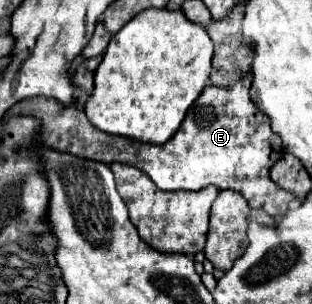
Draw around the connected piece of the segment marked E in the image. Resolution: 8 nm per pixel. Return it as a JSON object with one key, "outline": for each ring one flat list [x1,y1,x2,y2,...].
{"outline":[[246,75,244,79,238,81,238,85,234,85,228,91,212,91,210,87,204,87,204,91,200,93,200,97,194,101,194,105,188,109,180,129,176,131,176,135,164,143,164,145,150,145,150,143,140,143,134,139,126,139,126,137,112,137,106,135,110,141,108,143,84,143,80,137,76,137,76,127,92,127,86,119,86,115,82,111,78,111,74,105,70,105,66,111,68,113,60,113,58,117,54,117,54,125,44,125,44,145,52,147,56,151,66,151,66,153,74,153,78,157,86,157,86,159,96,159,102,161,106,165,120,161,120,163,128,163,138,167,140,171,144,171,158,189,162,191,198,191,204,189,208,185,216,185,218,189,234,189,238,191,250,207,254,209,264,209,270,215,276,215,280,211,288,209,288,203,294,199,294,195,290,191,284,191,282,187,278,187,272,179,268,170,273,165,273,157,270,155,276,153,274,150,282,150,282,140,270,129,270,119,258,111,258,107,250,101,248,89,252,83,252,75]]}

